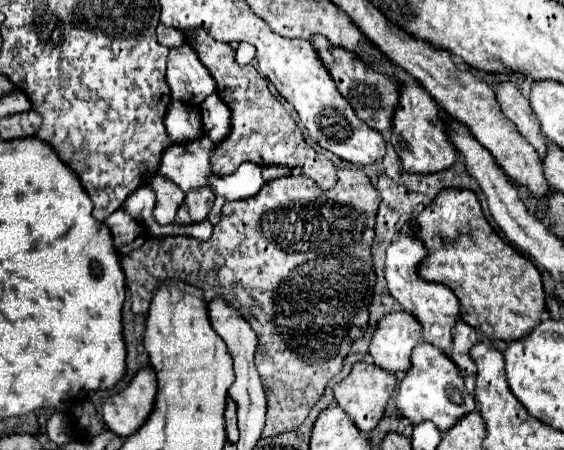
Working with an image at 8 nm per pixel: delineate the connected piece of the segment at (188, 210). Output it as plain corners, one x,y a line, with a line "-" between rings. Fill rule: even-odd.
207,186
197,188
197,190
191,190
185,196
185,202
181,204
175,222
177,224
197,224
197,222
205,220
207,218
207,212
213,206
213,200
215,200
215,194

